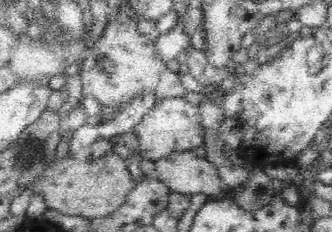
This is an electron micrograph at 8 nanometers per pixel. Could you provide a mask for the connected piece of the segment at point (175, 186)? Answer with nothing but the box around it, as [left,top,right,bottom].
[155,150,223,195]

